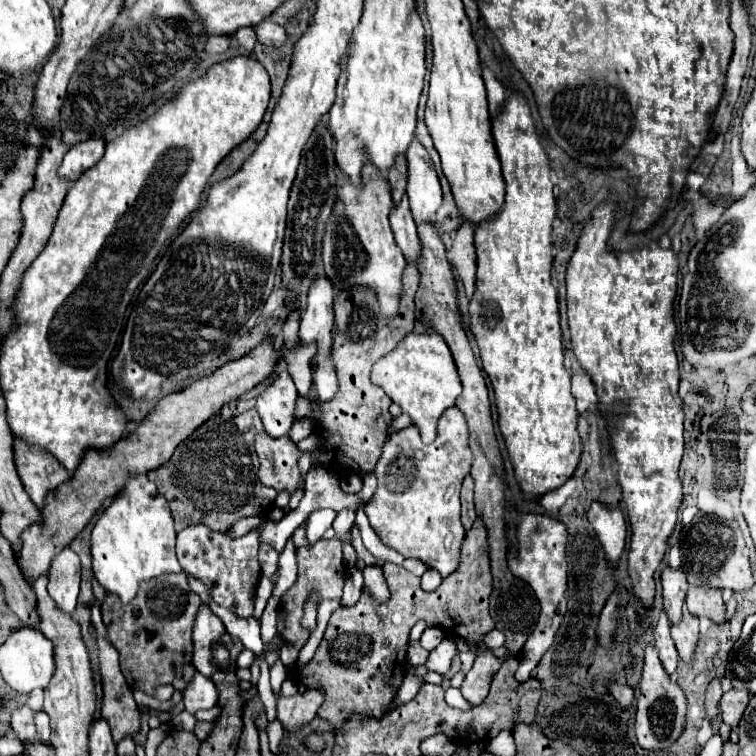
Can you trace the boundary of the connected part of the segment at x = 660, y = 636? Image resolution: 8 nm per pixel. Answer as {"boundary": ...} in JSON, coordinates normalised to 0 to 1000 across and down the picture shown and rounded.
{"boundary":[[[880,808],[872,811],[872,821],[869,821],[869,829],[866,829],[866,856],[872,861],[872,872],[880,882],[880,888],[885,893],[893,890],[896,885],[896,877],[898,877],[898,869],[896,869],[896,861],[893,861],[893,851],[885,840],[885,832],[888,832],[888,824],[880,813]]]}

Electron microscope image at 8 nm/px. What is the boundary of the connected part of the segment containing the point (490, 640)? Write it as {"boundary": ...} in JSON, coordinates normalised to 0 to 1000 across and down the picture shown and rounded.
{"boundary":[[[657,832],[647,835],[647,837],[644,837],[644,840],[639,840],[639,843],[636,843],[636,848],[634,848],[634,853],[642,853],[642,856],[647,856],[647,858],[663,856],[665,851],[668,851],[668,840],[665,840],[663,835],[657,835]]]}

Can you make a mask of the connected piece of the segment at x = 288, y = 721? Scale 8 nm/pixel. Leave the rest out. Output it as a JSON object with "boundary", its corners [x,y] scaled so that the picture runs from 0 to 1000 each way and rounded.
{"boundary":[[[406,911],[403,917],[393,917],[388,922],[377,922],[369,917],[366,922],[366,951],[382,967],[396,967],[401,956],[409,956],[419,938],[430,925],[427,911]]]}

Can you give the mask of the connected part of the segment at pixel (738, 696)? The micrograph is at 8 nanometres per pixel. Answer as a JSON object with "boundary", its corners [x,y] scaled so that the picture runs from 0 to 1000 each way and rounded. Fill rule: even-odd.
{"boundary":[[[967,911],[951,925],[951,943],[967,964],[975,964],[975,956],[985,940],[991,925],[993,925],[993,917],[988,911],[980,911],[980,914]]]}

